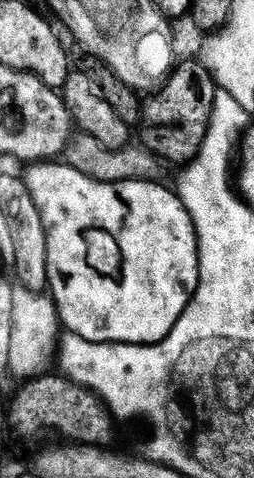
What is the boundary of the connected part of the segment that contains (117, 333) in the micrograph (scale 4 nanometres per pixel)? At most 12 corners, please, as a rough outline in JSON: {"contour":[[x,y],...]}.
{"contour":[[24,180],[61,326],[164,341],[198,235],[158,181]]}

